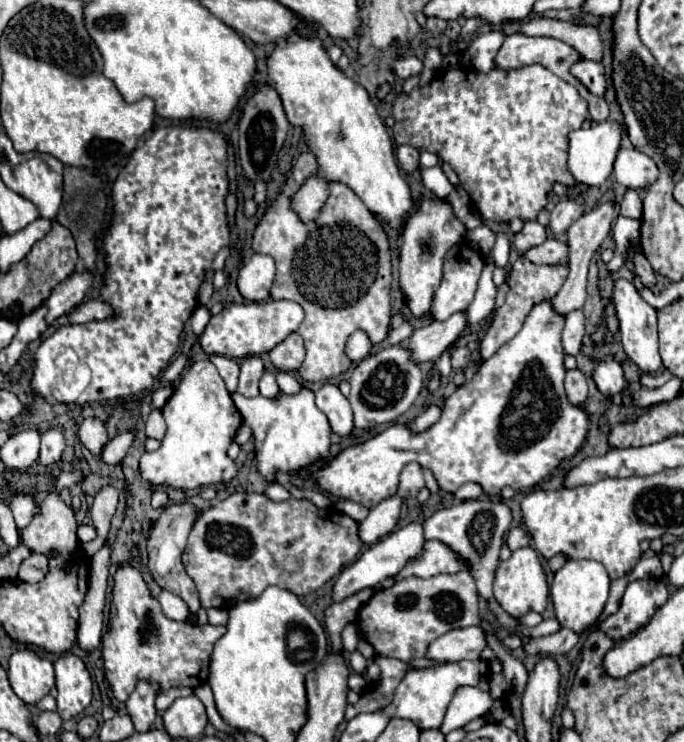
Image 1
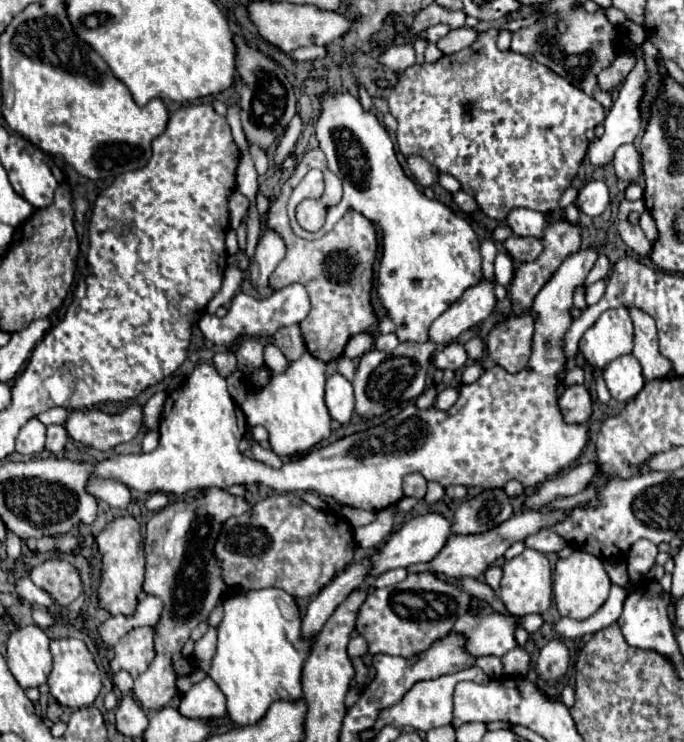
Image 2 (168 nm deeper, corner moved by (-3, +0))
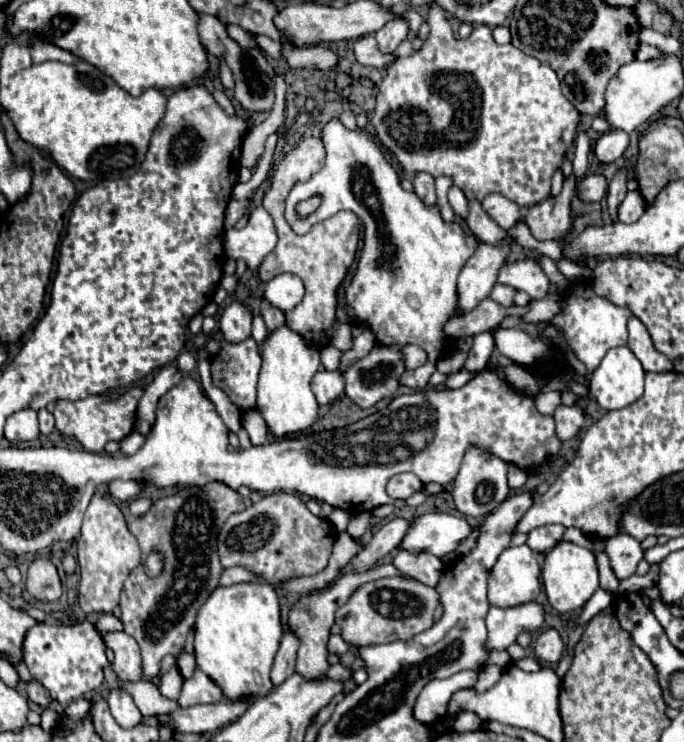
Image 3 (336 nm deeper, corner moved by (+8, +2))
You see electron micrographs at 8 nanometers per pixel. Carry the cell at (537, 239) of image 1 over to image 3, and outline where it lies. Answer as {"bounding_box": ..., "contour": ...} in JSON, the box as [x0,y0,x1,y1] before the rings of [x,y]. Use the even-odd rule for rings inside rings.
{"bounding_box":[483,195,521,231],"contour":[[[489,195],[489,197],[485,197],[483,209],[505,231],[521,221],[521,207],[517,203],[513,203],[511,199],[505,199],[503,195]]]}

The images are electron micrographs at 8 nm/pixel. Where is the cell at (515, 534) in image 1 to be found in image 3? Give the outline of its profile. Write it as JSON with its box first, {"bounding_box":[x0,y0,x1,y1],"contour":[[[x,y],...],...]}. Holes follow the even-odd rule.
{"bounding_box":[527,525,565,553],"contour":[[[543,525],[527,535],[527,545],[537,553],[545,553],[551,547],[555,547],[559,541],[563,541],[563,533],[565,527],[561,525]]]}

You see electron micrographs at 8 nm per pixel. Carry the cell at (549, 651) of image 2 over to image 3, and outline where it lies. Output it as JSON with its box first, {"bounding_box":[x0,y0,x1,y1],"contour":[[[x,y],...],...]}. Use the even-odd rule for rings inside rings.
{"bounding_box":[535,629,563,663],"contour":[[[547,629],[537,637],[535,655],[543,663],[557,663],[563,653],[563,641],[555,629]]]}

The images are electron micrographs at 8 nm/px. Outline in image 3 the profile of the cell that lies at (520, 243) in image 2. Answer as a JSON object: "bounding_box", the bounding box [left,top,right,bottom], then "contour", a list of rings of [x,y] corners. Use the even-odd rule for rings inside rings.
{"bounding_box":[467,201,505,245],"contour":[[[469,201],[469,219],[467,219],[467,225],[471,229],[471,233],[483,241],[483,243],[489,243],[489,245],[497,245],[505,239],[505,231],[483,211],[481,203],[473,203]]]}

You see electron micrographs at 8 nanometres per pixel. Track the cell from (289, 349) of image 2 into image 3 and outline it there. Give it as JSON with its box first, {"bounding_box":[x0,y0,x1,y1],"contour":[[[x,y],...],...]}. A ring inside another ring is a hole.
{"bounding_box":[261,301,285,333],"contour":[[[261,301],[261,317],[263,317],[269,333],[273,333],[275,329],[285,325],[285,315],[281,311],[277,311],[275,307],[269,307],[269,303],[265,303],[265,301]]]}

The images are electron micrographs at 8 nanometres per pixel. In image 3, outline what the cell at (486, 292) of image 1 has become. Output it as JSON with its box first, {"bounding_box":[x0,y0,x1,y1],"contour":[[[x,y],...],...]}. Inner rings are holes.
{"bounding_box":[449,185,469,221],"contour":[[[453,185],[449,189],[449,205],[453,207],[457,217],[461,217],[463,221],[467,219],[467,215],[469,215],[469,201],[467,201],[467,197],[463,195],[463,191],[457,185]]]}

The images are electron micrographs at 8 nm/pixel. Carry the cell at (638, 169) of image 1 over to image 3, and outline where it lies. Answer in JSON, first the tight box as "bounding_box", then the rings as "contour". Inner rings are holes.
{"bounding_box":[595,131,629,163],"contour":[[[625,131],[603,133],[595,143],[595,155],[601,163],[613,163],[625,153],[627,145],[629,145],[629,135]]]}

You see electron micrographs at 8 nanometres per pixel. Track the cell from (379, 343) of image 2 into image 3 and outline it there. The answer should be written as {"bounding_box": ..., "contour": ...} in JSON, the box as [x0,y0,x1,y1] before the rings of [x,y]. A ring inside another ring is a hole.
{"bounding_box":[339,329,377,373],"contour":[[[365,329],[359,337],[355,337],[353,339],[353,347],[349,351],[345,351],[343,357],[341,357],[341,365],[339,365],[341,373],[349,367],[349,363],[353,363],[353,359],[365,357],[375,347],[375,343],[377,343],[377,339],[375,339],[375,335],[373,335],[371,329]]]}

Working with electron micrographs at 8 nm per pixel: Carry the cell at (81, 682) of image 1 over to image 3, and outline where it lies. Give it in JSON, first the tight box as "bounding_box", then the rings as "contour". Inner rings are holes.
{"bounding_box":[23,621,109,707],"contour":[[[89,621],[75,625],[37,623],[25,637],[23,661],[29,667],[33,679],[39,681],[51,693],[51,699],[63,707],[97,689],[103,681],[103,667],[109,665],[105,657],[105,643]]]}

